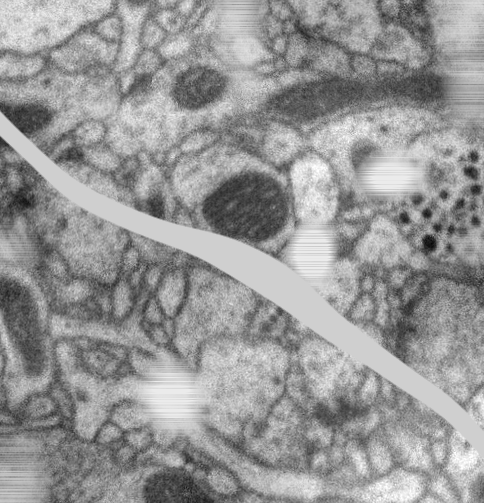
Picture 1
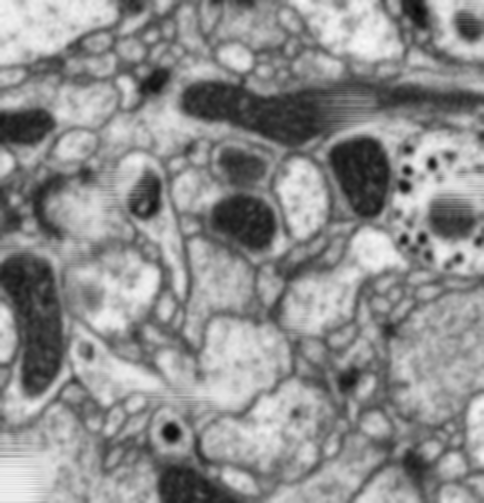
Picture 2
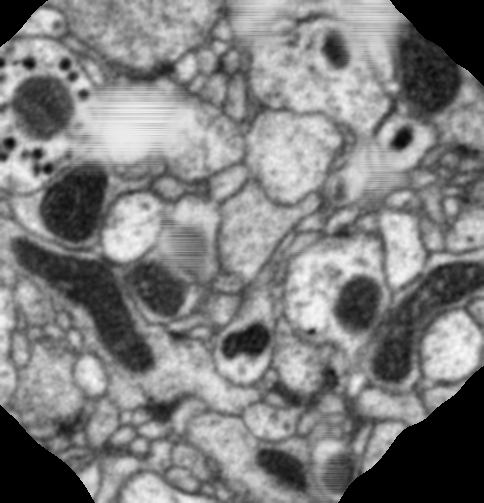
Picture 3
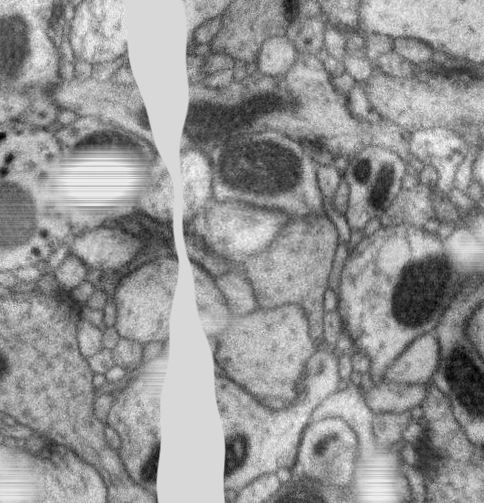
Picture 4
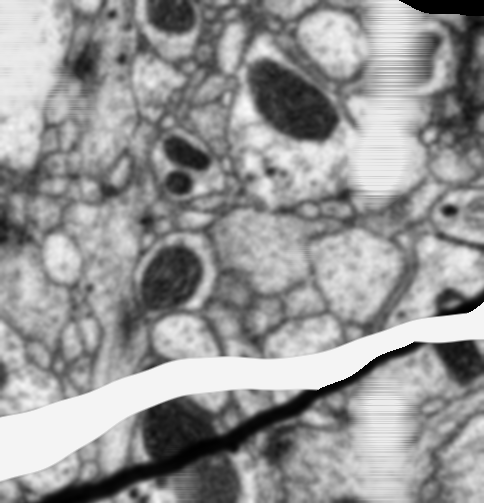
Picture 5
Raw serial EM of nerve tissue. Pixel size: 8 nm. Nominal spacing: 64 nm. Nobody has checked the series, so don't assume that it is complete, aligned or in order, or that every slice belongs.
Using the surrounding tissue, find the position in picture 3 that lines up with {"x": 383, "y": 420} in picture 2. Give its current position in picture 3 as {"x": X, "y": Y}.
{"x": 234, "y": 8}

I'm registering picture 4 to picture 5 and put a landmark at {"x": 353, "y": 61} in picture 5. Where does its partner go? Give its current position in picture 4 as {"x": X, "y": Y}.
{"x": 477, "y": 343}

